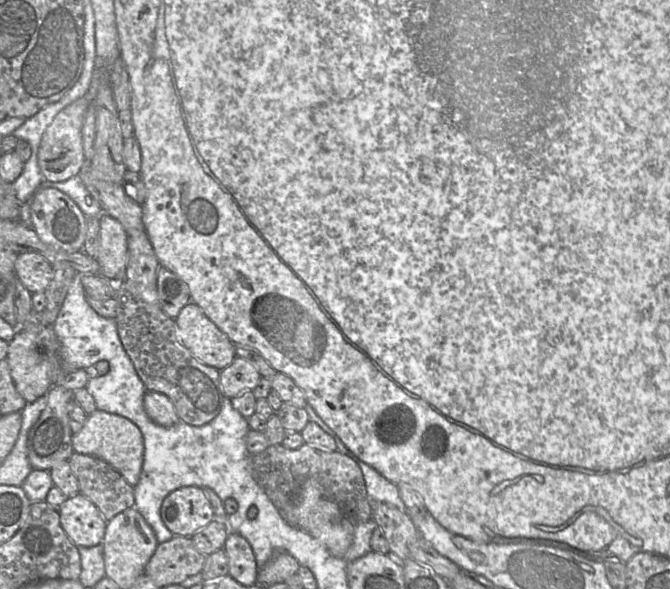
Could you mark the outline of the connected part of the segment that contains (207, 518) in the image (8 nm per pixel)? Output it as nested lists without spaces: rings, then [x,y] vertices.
[[[185,486],[165,497],[160,516],[174,536],[191,537],[214,519],[214,512],[202,488]]]

